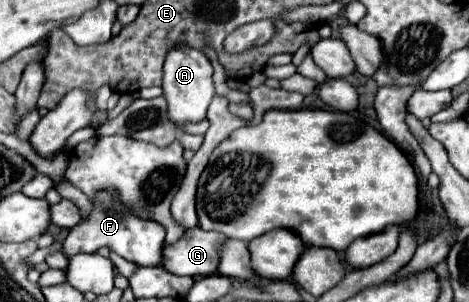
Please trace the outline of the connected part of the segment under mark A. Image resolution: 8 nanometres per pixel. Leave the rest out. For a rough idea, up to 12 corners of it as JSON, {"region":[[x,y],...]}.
{"region":[[172,46],[162,90],[182,130],[206,118],[212,64],[198,48]]}

